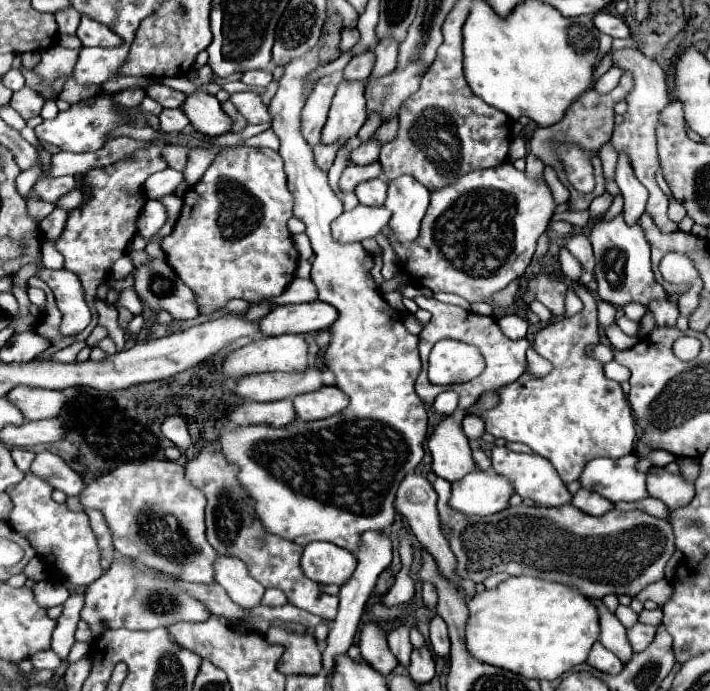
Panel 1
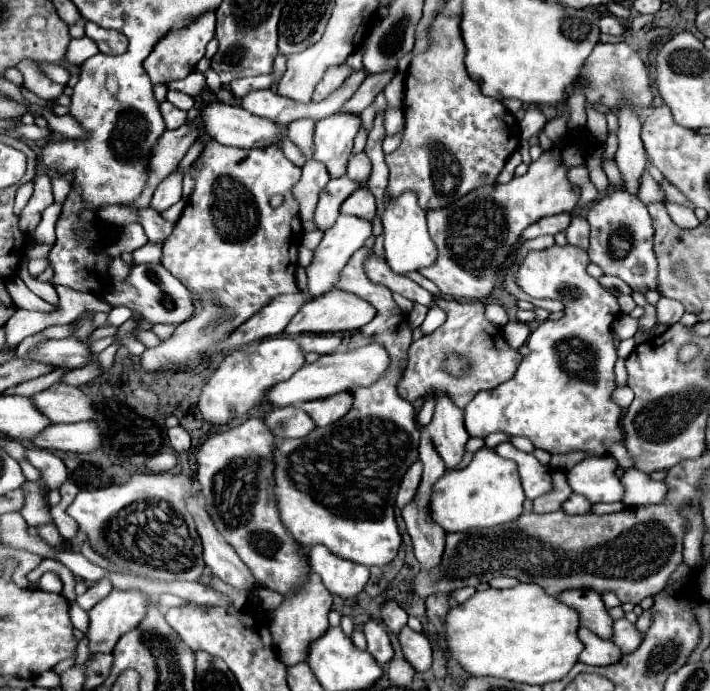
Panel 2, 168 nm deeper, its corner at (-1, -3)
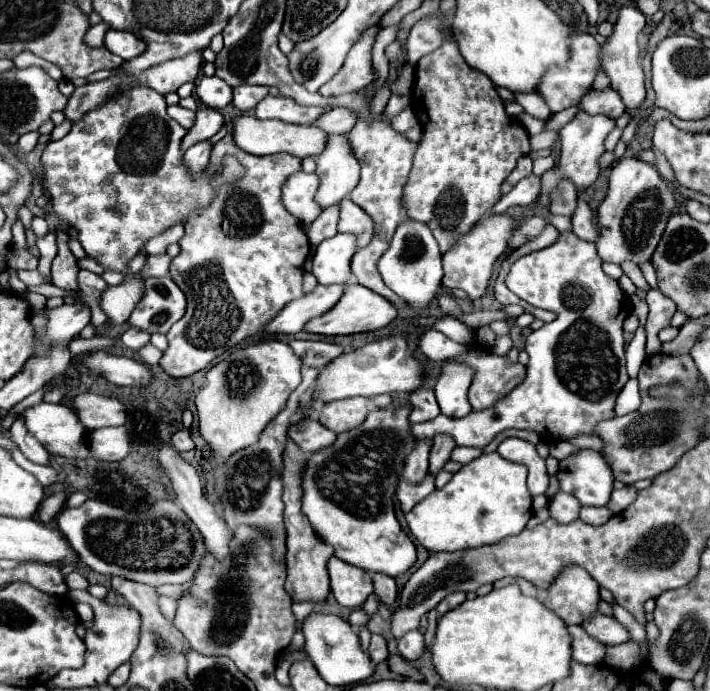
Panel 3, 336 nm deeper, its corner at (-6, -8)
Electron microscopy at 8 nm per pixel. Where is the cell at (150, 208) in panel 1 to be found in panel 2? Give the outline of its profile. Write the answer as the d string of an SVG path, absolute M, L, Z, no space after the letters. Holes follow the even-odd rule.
M174 171L172 175L168 175L160 185L158 189L154 191L154 197L150 201L150 209L158 211L158 213L164 213L168 207L172 207L174 203L180 201L182 197L182 173Z

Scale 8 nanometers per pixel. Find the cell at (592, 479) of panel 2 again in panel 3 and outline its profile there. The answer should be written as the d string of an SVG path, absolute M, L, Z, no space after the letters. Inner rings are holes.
M577 450L561 460L557 480L581 506L605 506L611 498L613 472L597 450Z

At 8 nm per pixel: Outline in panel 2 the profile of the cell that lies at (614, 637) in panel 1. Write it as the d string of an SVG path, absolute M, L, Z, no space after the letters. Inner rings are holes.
M574 589L574 591L564 591L558 595L562 603L574 607L580 613L580 625L596 633L600 639L612 641L610 635L614 635L614 619L608 615L602 597L596 591L590 589Z

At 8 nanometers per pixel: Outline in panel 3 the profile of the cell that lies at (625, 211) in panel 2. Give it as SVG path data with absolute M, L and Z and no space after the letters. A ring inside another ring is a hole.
M619 158L615 166L611 166L609 192L599 206L601 236L597 240L597 252L601 260L615 264L623 260L635 260L637 264L651 260L675 206L675 190L659 174L655 164L639 158Z

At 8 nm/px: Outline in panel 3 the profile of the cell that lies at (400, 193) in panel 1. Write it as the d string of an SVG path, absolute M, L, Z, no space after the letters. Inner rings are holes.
M409 220L401 224L387 248L387 252L379 258L377 268L385 280L385 284L399 294L399 298L405 300L405 304L413 310L423 310L431 304L431 300L441 290L441 252L435 244L435 238L431 236L431 230L427 224L421 224L417 220Z

